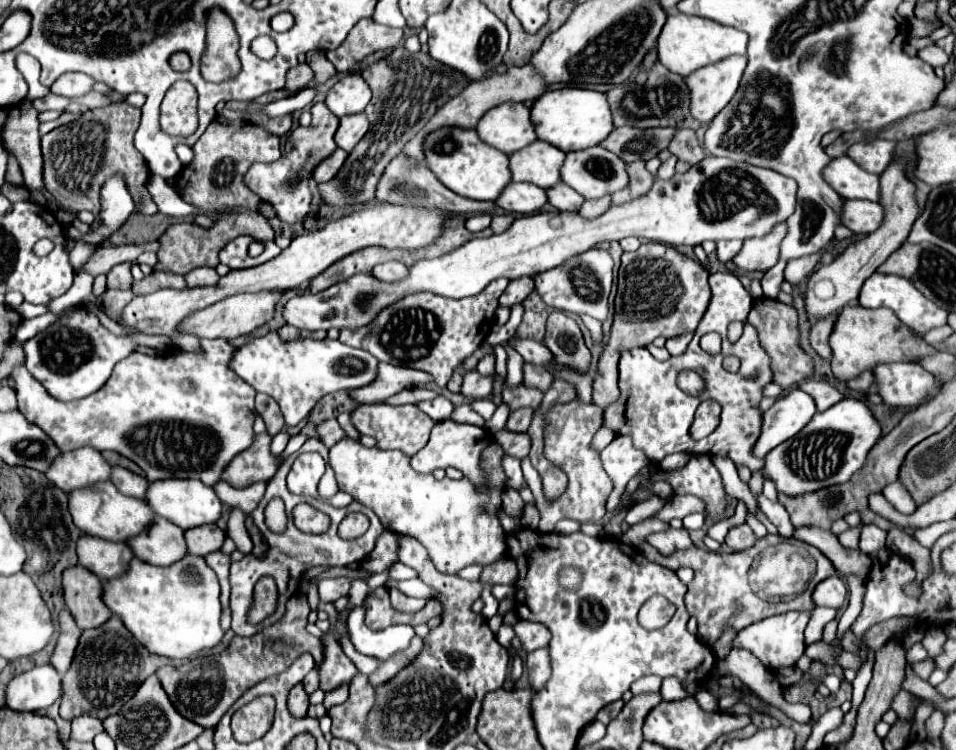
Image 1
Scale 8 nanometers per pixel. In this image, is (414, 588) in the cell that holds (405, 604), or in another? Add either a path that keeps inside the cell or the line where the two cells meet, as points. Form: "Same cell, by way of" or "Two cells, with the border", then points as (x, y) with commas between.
Two cells, with the border (390, 590), (396, 589), (397, 591), (400, 591), (401, 593), (408, 595), (409, 597), (423, 598), (427, 600)

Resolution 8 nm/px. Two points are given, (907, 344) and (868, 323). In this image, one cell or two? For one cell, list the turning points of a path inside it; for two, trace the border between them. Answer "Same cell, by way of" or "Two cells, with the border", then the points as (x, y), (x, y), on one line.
Same cell, by way of (874, 330)

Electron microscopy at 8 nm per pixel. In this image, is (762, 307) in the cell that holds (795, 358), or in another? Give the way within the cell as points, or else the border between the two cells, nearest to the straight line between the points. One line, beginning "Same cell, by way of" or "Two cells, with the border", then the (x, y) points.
Same cell, by way of (777, 341)

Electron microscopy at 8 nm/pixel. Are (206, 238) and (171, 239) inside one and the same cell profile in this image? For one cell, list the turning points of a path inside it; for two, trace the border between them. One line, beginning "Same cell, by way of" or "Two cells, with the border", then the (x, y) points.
Same cell, by way of (188, 238)

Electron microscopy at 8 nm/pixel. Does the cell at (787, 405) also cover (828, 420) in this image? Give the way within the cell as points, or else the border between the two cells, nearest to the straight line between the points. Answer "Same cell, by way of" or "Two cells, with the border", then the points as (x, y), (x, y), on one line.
Two cells, with the border (794, 437), (795, 435), (799, 434), (799, 431), (802, 431), (807, 426), (807, 423), (811, 422), (813, 415), (815, 415), (817, 411)

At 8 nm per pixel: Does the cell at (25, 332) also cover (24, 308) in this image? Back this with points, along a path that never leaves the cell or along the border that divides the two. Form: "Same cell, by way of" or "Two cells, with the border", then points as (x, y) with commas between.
Two cells, with the border (24, 320), (33, 319), (33, 317), (41, 316), (49, 312)

